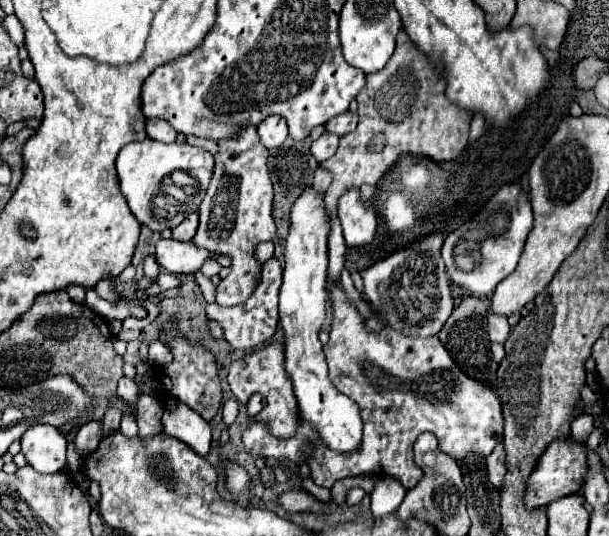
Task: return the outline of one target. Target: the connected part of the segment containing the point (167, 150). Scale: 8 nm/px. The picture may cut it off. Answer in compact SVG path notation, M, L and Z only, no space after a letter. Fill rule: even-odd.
M146 138L146 140L142 140L142 142L132 142L132 144L128 144L128 146L124 146L124 148L122 148L122 150L120 150L120 154L118 154L118 158L116 158L116 170L118 170L118 178L120 178L120 188L122 188L122 194L124 194L124 198L126 198L126 200L128 200L128 206L130 206L130 210L132 210L132 214L134 214L134 216L136 216L136 218L138 218L138 222L140 222L140 224L146 224L146 226L148 226L148 228L150 228L150 230L154 230L154 232L156 232L156 230L164 230L164 228L172 228L172 226L176 226L176 224L180 224L180 222L182 222L182 220L184 220L184 214L190 214L190 212L194 212L194 210L198 210L198 204L200 204L200 200L202 200L202 198L204 198L204 194L206 194L206 190L208 190L208 186L210 186L210 180L212 180L212 174L214 174L214 156L212 156L212 154L210 154L210 152L206 152L206 150L200 150L200 148L198 148L198 146L190 146L190 144L186 144L186 142L182 142L182 144L180 144L180 142L172 142L172 144L164 144L164 142L154 142L154 140L150 140L150 138ZM174 170L184 170L184 172L188 172L188 174L190 174L190 176L192 176L192 178L194 178L194 182L196 182L196 184L192 184L192 186L184 186L184 188L182 188L182 190L184 190L184 196L186 196L186 198L184 198L184 208L182 208L182 206L180 206L180 202L176 202L176 198L174 198L174 200L172 200L172 202L170 202L170 204L166 204L166 202L164 202L164 200L166 200L166 198L164 198L164 178L170 178L170 174L172 174L172 172L174 172Z

